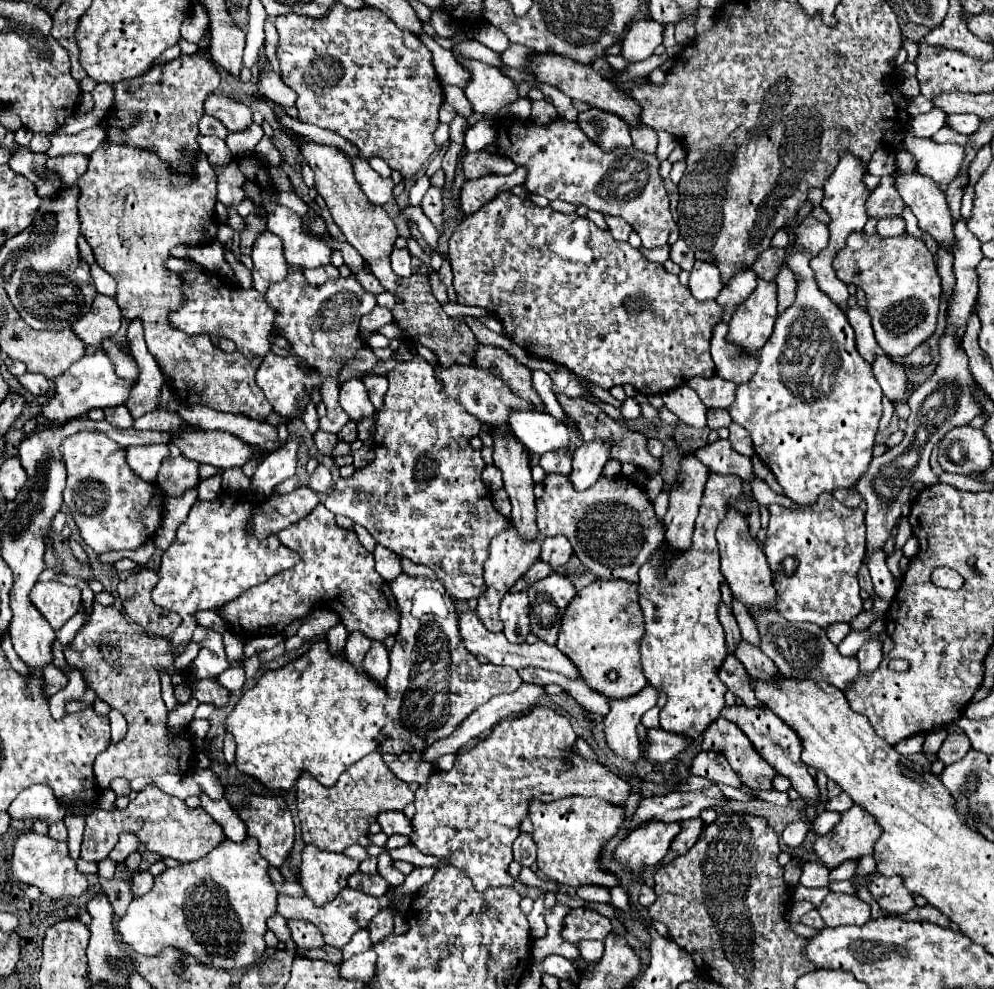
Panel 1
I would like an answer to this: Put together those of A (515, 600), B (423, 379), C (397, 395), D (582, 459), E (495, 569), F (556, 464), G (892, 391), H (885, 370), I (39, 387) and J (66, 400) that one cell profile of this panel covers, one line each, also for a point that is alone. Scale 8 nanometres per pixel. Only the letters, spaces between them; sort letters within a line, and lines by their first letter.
A
B C
D
E
F
G H
I
J

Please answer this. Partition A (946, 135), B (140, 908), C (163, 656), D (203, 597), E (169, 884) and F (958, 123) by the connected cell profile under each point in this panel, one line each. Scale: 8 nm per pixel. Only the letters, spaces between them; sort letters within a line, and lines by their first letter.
A
B E
C
D
F

